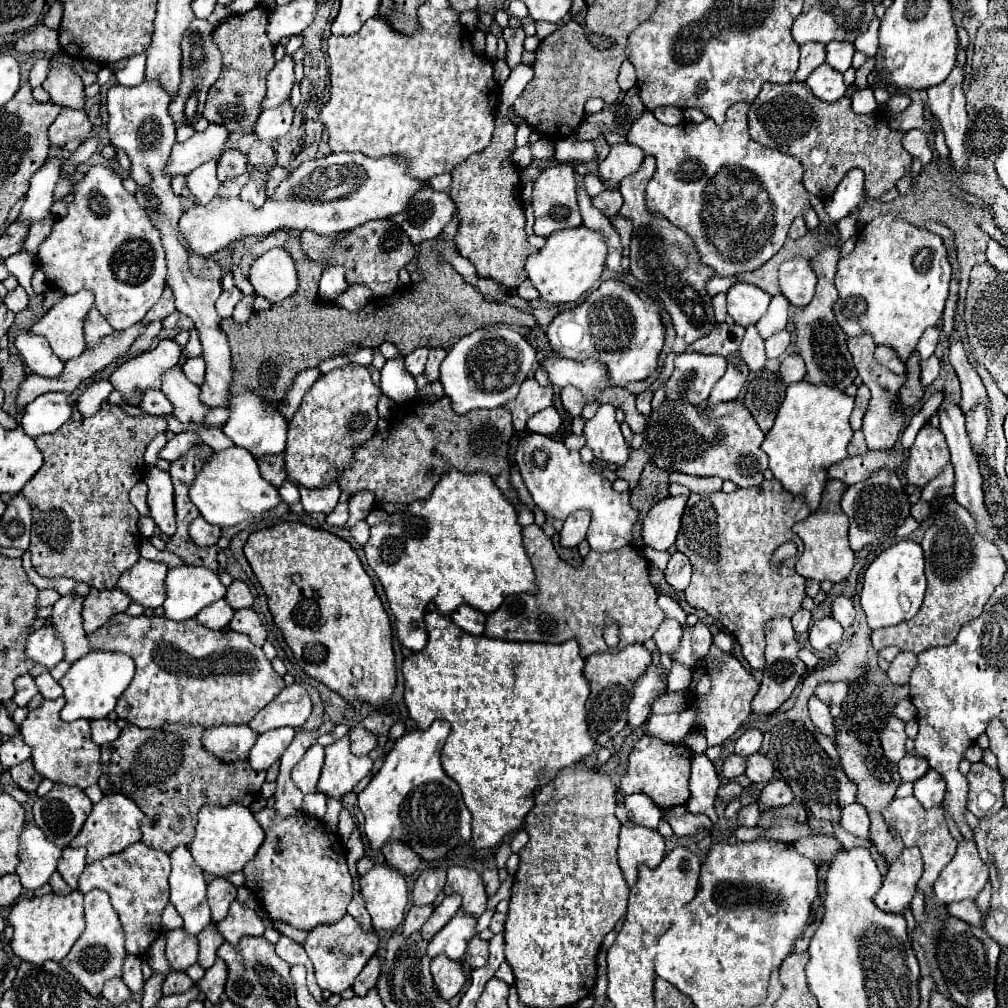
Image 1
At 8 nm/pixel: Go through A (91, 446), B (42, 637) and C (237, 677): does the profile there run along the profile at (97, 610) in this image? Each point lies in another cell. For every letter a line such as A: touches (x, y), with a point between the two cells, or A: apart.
A: touches (103, 589)
B: apart
C: touches (106, 621)

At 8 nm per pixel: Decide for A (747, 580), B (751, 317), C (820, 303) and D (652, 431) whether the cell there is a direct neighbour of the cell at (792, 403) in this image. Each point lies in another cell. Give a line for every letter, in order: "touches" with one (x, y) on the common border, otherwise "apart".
A: touches (792, 494)
B: apart
C: touches (824, 384)
D: touches (764, 450)

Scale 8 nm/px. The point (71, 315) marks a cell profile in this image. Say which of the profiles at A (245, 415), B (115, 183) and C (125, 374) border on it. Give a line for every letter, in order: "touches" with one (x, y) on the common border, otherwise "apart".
A: apart
B: touches (84, 288)
C: apart

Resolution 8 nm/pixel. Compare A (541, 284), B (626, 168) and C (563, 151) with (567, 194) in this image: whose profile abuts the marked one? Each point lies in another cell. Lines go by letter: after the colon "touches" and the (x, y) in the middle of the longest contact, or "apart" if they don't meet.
A: touches (562, 228)
B: apart
C: touches (568, 161)

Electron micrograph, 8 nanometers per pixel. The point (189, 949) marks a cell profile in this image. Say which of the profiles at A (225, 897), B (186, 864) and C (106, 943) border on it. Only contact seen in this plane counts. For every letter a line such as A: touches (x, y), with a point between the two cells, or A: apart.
A: apart
B: touches (187, 933)
C: apart

